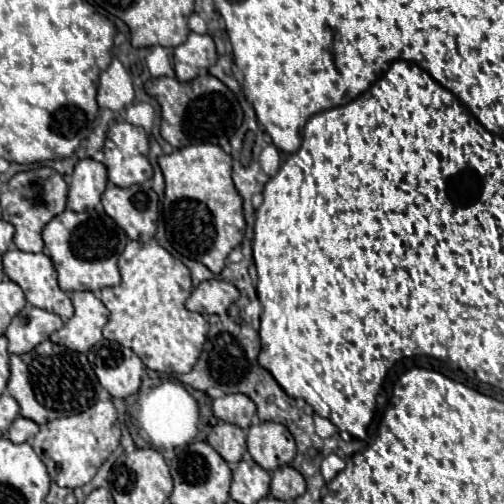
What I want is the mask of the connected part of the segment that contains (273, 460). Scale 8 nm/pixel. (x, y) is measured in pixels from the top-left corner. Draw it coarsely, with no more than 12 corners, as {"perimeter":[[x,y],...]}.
{"perimeter":[[285,425],[249,427],[247,451],[271,473],[293,461]]}

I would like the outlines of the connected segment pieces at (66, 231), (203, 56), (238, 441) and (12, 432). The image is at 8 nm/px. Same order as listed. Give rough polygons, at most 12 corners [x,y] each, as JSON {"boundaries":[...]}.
{"boundaries":[[[101,209],[43,227],[65,293],[119,285],[125,231]],[[189,33],[175,47],[175,73],[189,83],[217,61],[209,35]],[[219,421],[207,443],[227,461],[245,453],[245,431]],[[17,417],[9,429],[9,441],[25,443],[39,427]]]}

